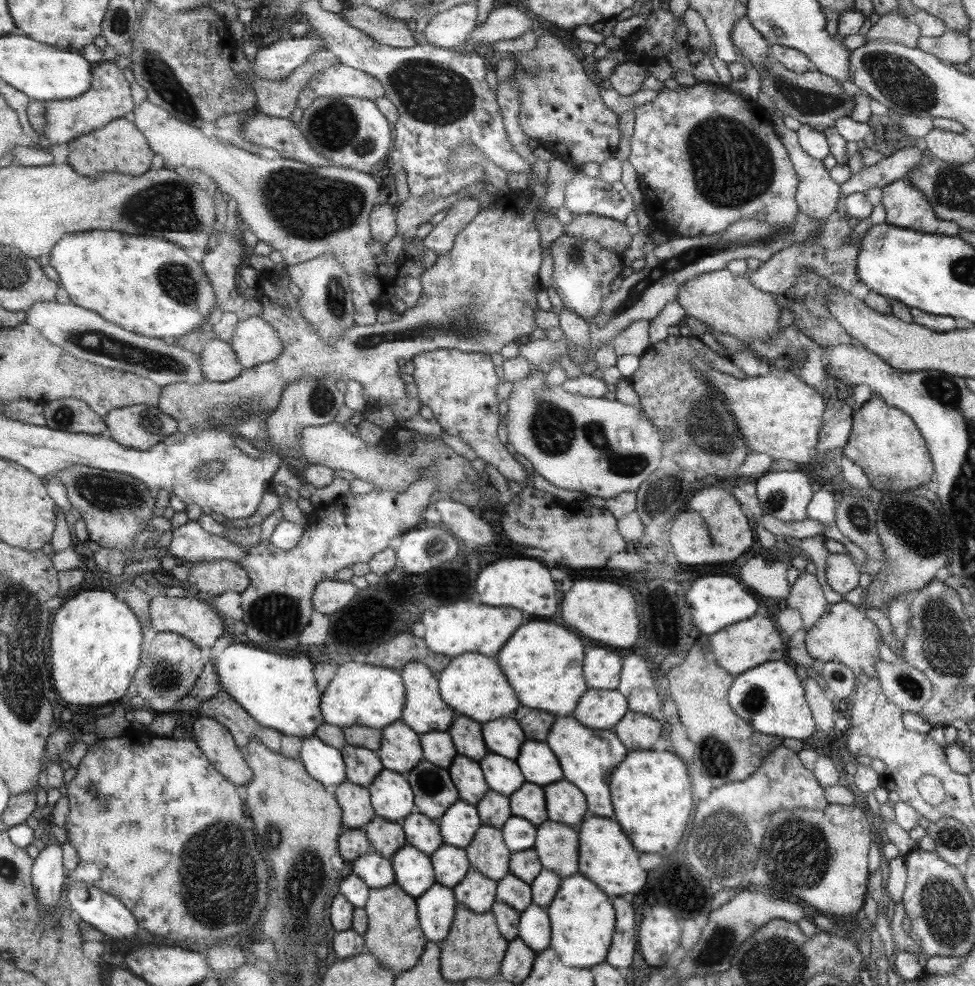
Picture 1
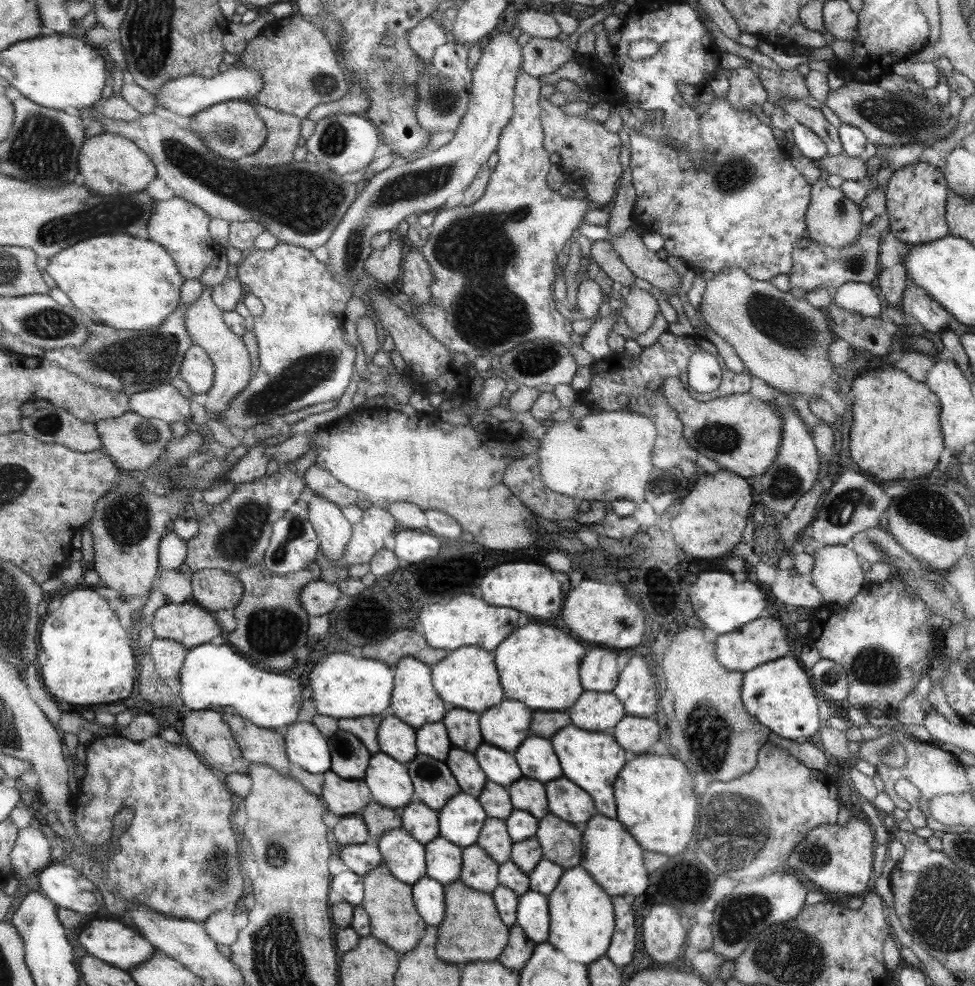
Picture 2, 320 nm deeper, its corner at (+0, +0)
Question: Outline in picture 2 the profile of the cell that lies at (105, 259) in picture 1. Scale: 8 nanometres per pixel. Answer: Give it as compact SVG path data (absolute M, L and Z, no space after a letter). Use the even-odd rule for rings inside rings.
M117 234L117 236L99 236L99 238L89 238L89 240L85 240L85 242L79 242L79 244L75 244L75 246L71 246L71 248L67 248L55 255L50 259L50 263L46 266L45 271L54 279L58 288L60 288L69 298L71 298L71 302L77 308L81 308L81 313L85 312L87 316L84 315L86 319L90 323L103 323L104 325L115 327L116 330L153 330L157 329L158 326L161 326L170 314L173 314L176 309L181 305L181 286L183 286L183 282L185 282L185 277L177 263L175 263L175 259L171 257L171 253L166 249L165 246L161 246L161 244L151 241L150 239L139 240L139 238L135 238L135 236L131 236L131 234Z

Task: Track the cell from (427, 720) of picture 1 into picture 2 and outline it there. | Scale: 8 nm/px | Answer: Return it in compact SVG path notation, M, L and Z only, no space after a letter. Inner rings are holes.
M404 656L394 667L396 669L395 688L390 707L394 716L417 730L427 723L443 721L450 707L439 697L435 689L431 665L415 657Z

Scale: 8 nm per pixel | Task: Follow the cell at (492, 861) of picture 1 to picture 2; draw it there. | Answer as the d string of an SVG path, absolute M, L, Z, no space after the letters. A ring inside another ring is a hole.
M488 817L475 844L482 847L499 865L510 859L511 838L503 820Z

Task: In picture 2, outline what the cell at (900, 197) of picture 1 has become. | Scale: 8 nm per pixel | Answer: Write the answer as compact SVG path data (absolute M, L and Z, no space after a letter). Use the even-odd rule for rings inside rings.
M917 161L892 172L885 193L884 221L890 229L889 237L905 245L923 245L947 237L945 213L945 180L927 161Z

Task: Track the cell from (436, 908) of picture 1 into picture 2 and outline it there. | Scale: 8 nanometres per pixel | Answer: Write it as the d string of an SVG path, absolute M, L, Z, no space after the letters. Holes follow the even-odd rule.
M429 875L414 887L415 904L428 925L438 927L447 912L445 885Z

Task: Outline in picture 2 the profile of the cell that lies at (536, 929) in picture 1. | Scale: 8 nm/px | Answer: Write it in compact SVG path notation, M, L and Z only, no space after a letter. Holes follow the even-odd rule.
M529 889L518 895L517 924L535 944L549 942L547 930L550 930L550 914L547 914L547 899L546 895Z

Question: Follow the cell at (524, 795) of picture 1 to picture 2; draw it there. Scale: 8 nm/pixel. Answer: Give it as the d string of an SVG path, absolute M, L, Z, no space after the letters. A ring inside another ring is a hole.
M518 778L511 783L507 790L510 790L511 802L515 810L524 810L534 816L535 819L547 817L549 806L547 806L546 794L543 792L543 784L530 778Z

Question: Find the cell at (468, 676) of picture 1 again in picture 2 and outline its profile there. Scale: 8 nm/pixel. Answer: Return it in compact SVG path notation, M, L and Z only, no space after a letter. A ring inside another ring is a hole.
M459 646L452 650L436 665L431 666L433 683L439 697L447 702L450 708L474 711L477 714L491 709L501 698L501 686L497 678L498 669L493 664L493 656L478 646Z

